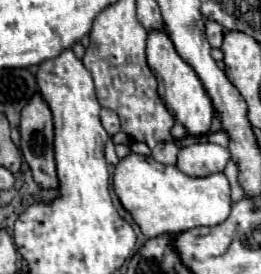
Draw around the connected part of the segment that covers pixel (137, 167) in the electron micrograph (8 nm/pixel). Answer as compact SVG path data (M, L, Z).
M128 154L114 170L114 190L146 238L166 232L184 232L198 226L216 226L230 214L230 182L224 174L192 178L176 166L164 166L152 156Z

